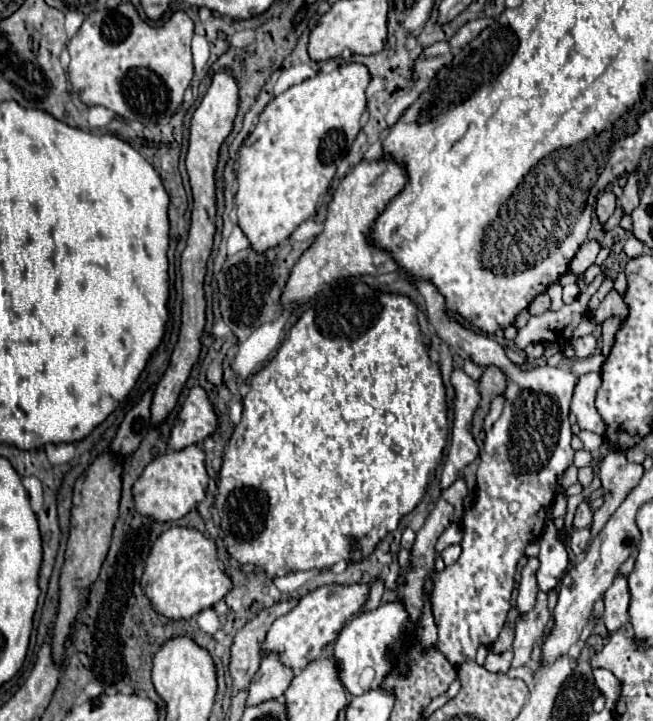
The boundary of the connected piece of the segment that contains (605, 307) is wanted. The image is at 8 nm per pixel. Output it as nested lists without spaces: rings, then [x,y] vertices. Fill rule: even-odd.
[[[615,289],[601,301],[601,305],[597,307],[597,311],[593,313],[591,319],[593,319],[595,325],[601,325],[611,315],[621,315],[623,318],[626,318],[628,315],[628,308]]]

